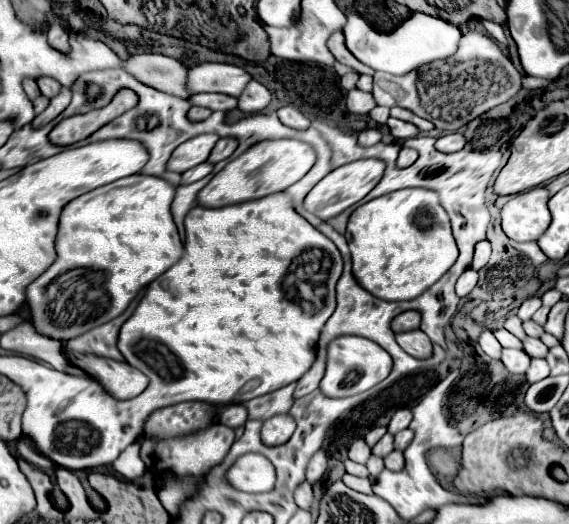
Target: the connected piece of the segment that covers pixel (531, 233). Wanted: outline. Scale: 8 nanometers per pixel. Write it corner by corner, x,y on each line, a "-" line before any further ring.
534,187
530,191
514,195
502,207
502,229
514,241
534,241
550,225
548,191

